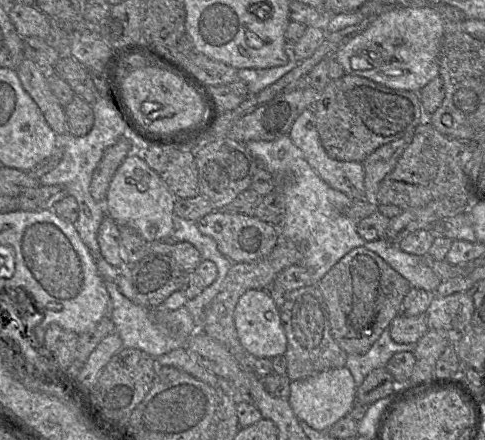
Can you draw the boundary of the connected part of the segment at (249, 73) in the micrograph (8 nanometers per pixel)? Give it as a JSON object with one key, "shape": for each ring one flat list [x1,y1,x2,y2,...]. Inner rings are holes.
{"shape":[[293,50,286,51,288,56,285,65,273,66,268,68,240,68,237,69,239,78,243,80,249,89,249,93,258,93,267,86,276,82,282,76,292,70,298,63,294,57]]}

